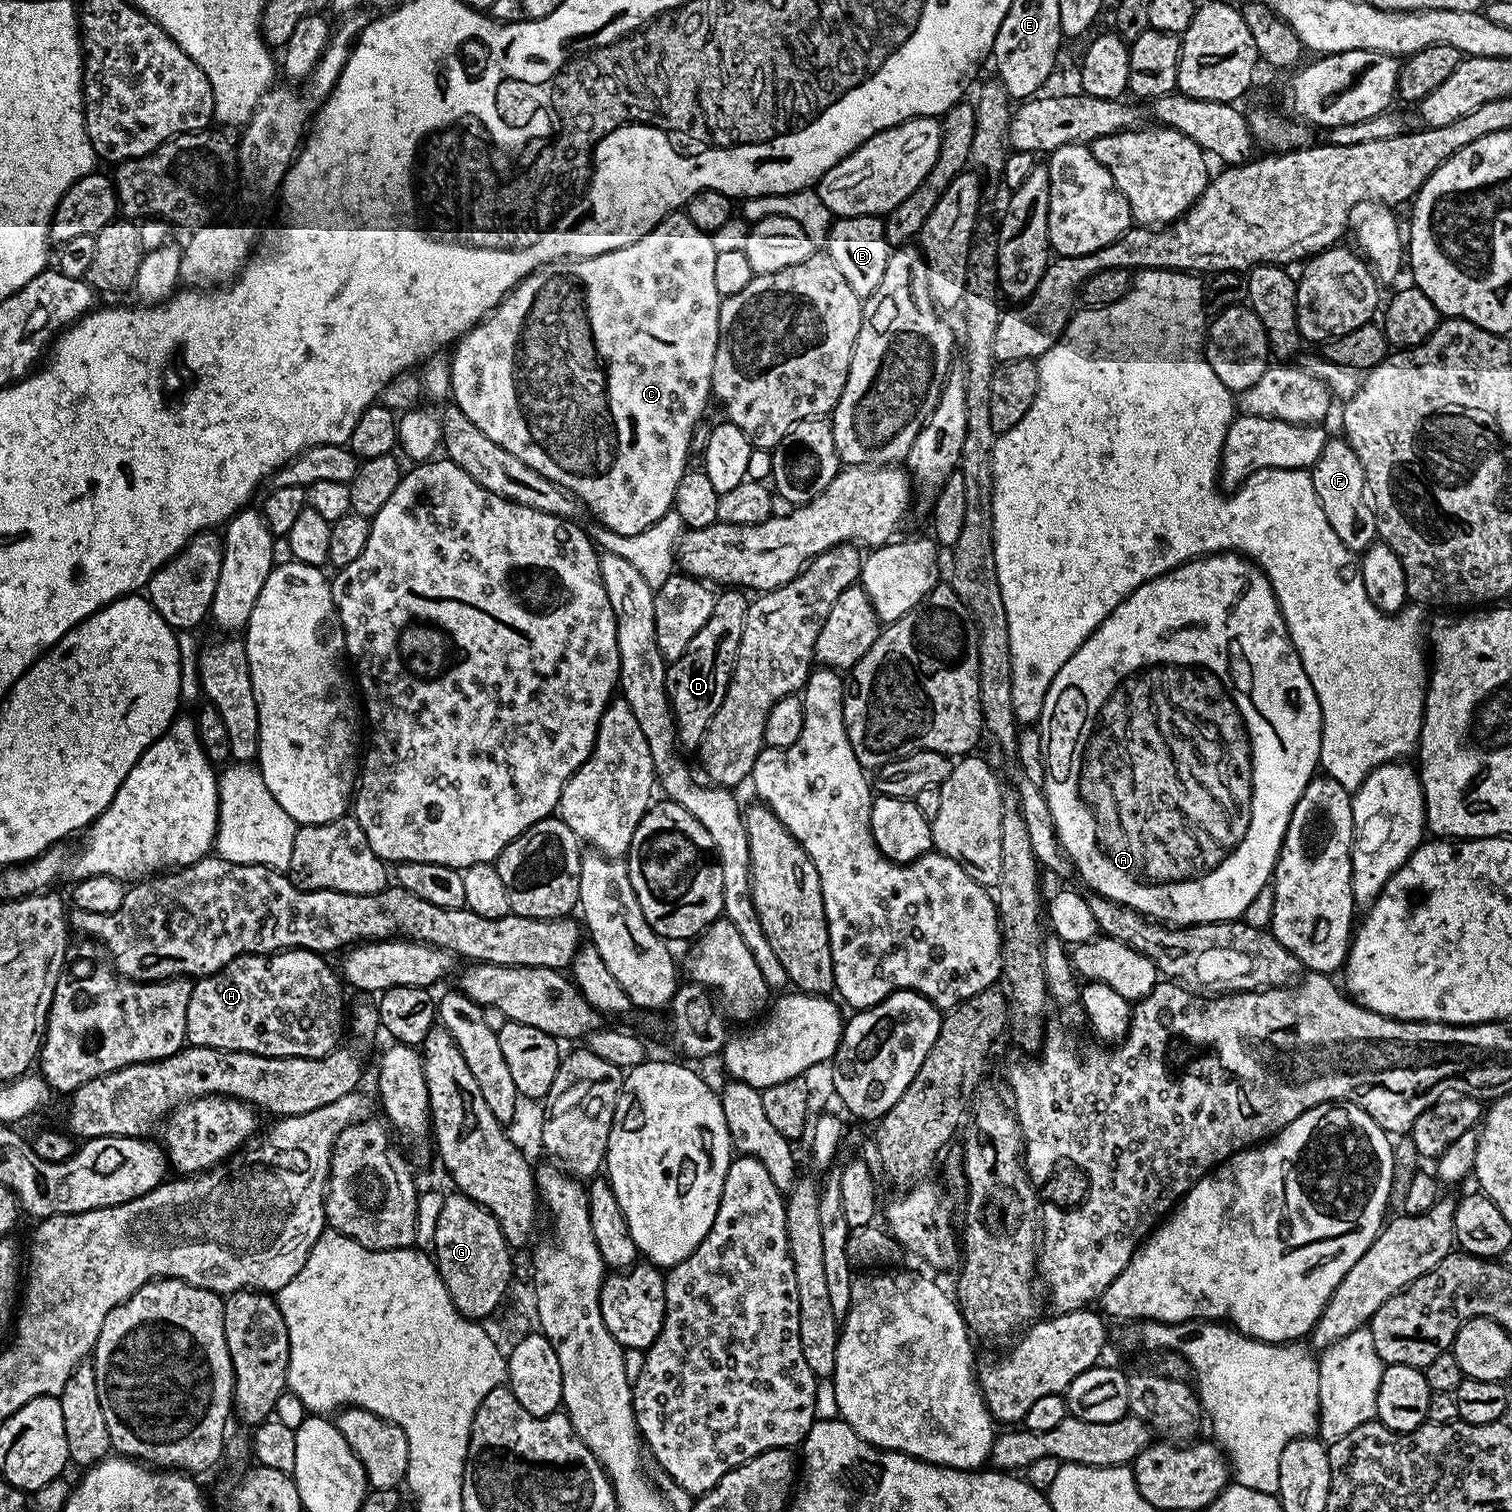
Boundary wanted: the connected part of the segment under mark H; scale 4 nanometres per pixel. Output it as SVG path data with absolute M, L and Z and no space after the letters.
M290 948L266 956L239 956L213 976L199 977L186 1011L187 1043L259 1056L328 1055L341 1043L346 1008L344 1012L341 977L324 960L319 952Z

